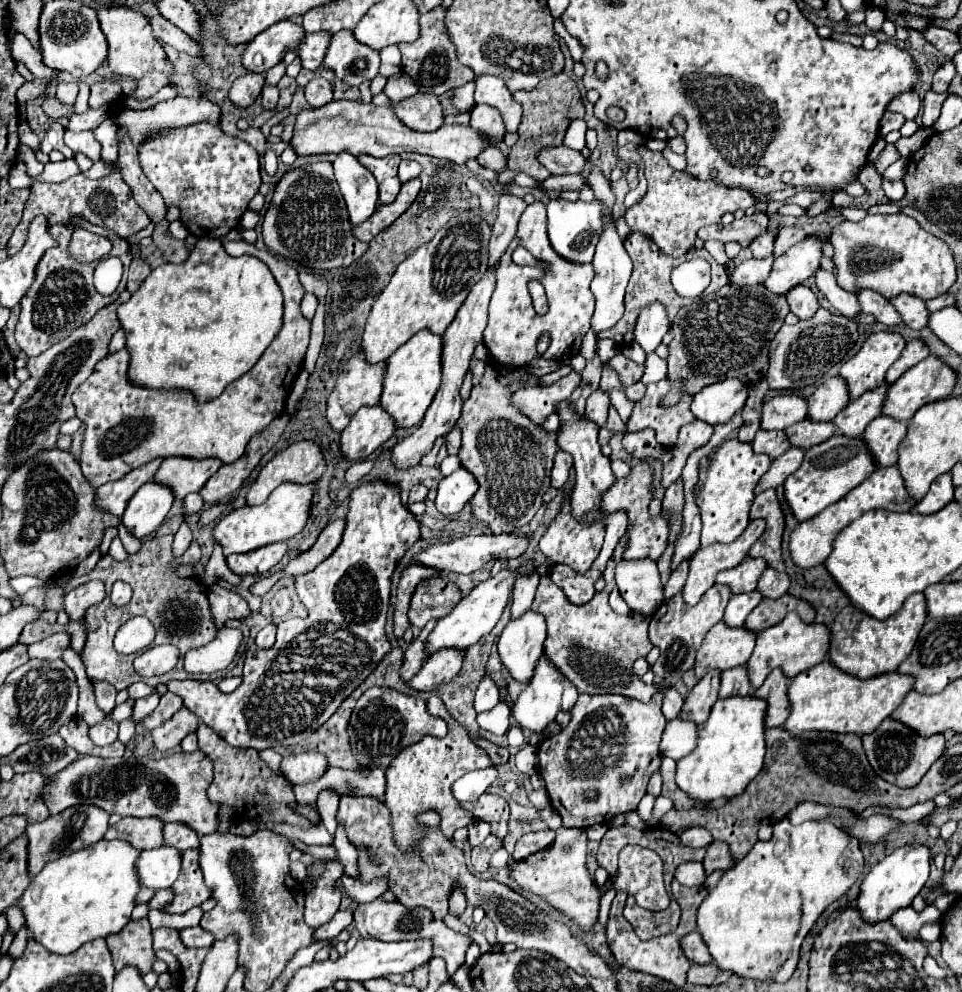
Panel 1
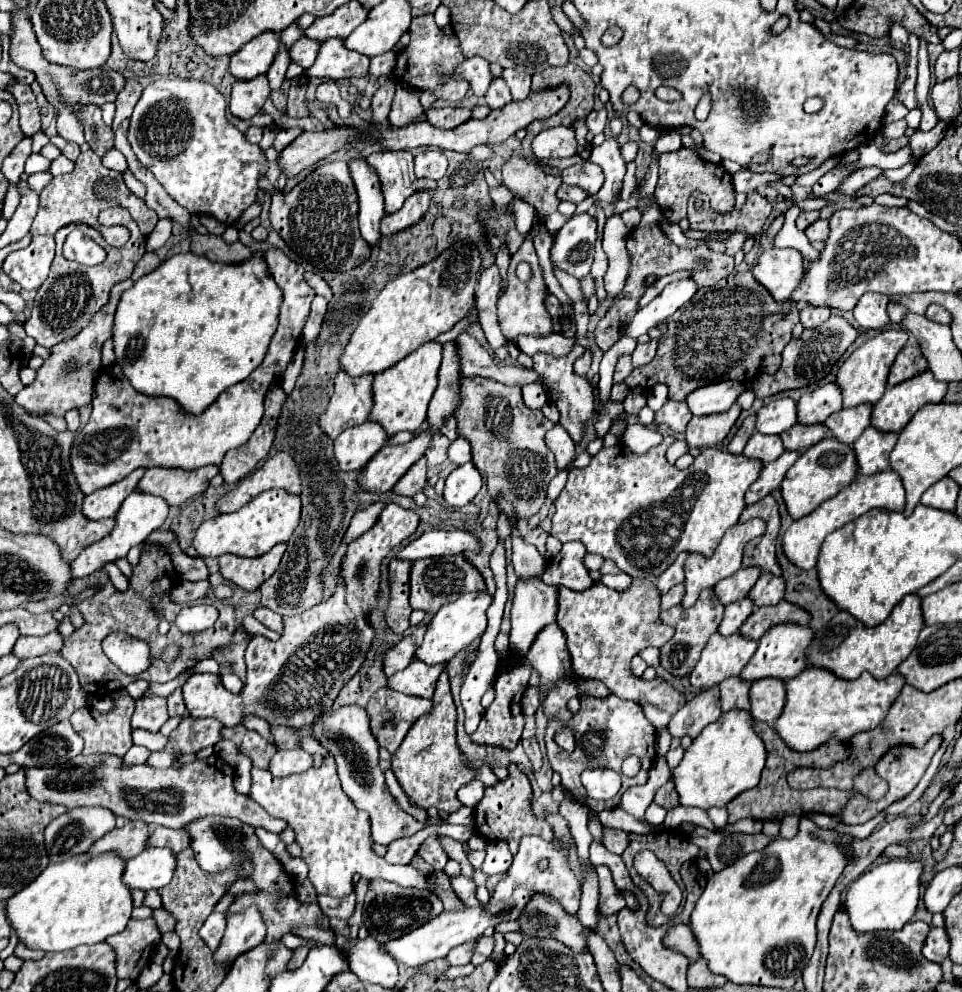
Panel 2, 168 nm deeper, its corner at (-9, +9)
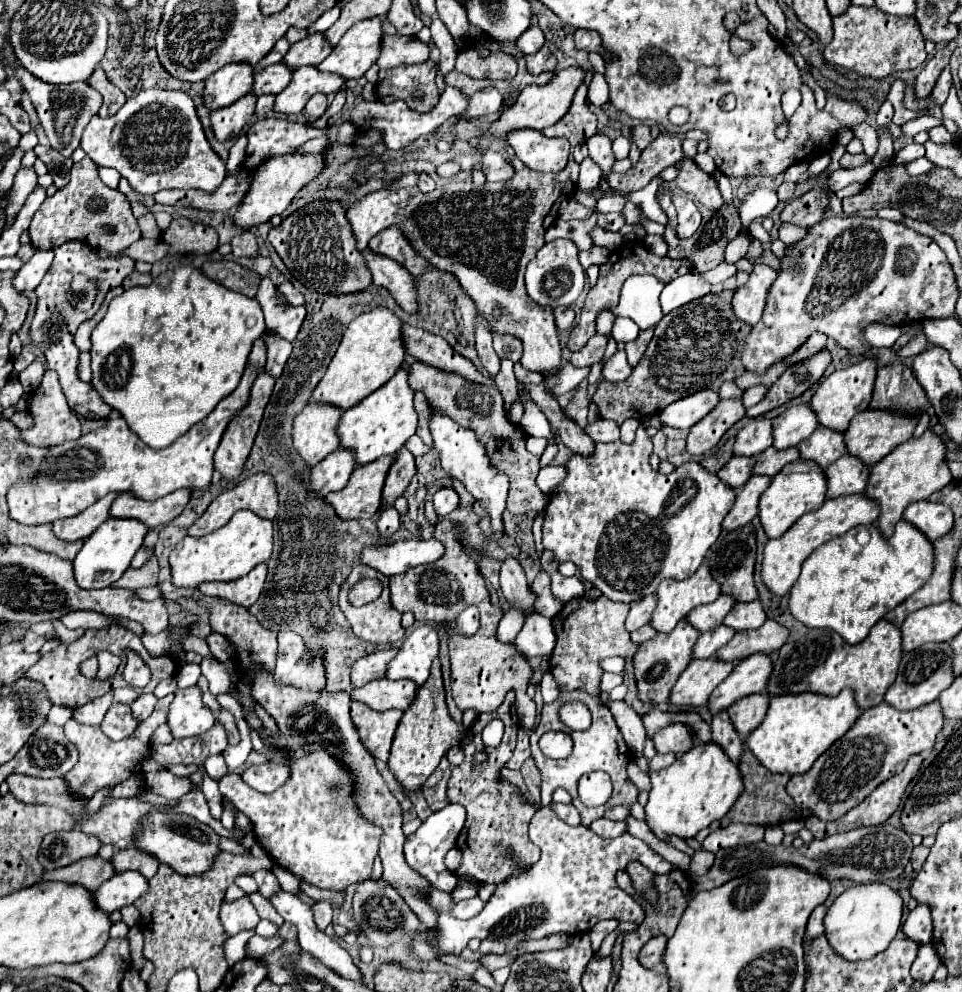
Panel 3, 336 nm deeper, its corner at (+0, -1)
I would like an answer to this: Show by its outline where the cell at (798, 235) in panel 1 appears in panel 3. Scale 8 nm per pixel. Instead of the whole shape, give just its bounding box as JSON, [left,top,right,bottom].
[781,184,831,228]

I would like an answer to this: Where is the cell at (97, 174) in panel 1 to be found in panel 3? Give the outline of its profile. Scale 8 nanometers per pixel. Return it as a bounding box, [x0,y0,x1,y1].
[139,214,161,238]

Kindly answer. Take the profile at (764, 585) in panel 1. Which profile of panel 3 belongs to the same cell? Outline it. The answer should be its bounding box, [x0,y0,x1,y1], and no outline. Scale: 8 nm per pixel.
[723,600,767,632]

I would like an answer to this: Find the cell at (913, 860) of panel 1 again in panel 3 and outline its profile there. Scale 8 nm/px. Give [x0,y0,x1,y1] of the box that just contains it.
[825,884,903,962]

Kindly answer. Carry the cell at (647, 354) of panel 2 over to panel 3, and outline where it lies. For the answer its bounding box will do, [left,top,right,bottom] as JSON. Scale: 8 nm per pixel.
[625,328,653,366]

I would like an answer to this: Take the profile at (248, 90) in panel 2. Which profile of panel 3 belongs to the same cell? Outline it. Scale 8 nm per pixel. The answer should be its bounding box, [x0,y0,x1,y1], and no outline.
[209,94,257,142]

